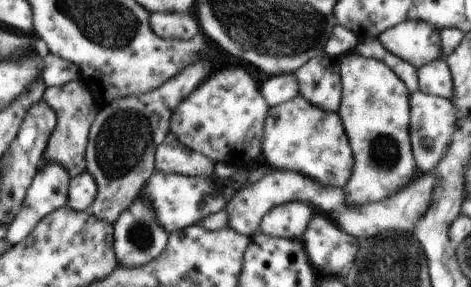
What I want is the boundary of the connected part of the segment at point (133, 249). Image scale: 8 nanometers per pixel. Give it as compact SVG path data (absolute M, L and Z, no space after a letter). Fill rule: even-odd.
M139 194L131 207L119 216L114 226L114 252L118 266L136 268L144 266L159 257L165 251L168 244L169 234L157 224L154 211L150 208L150 201L147 201Z

